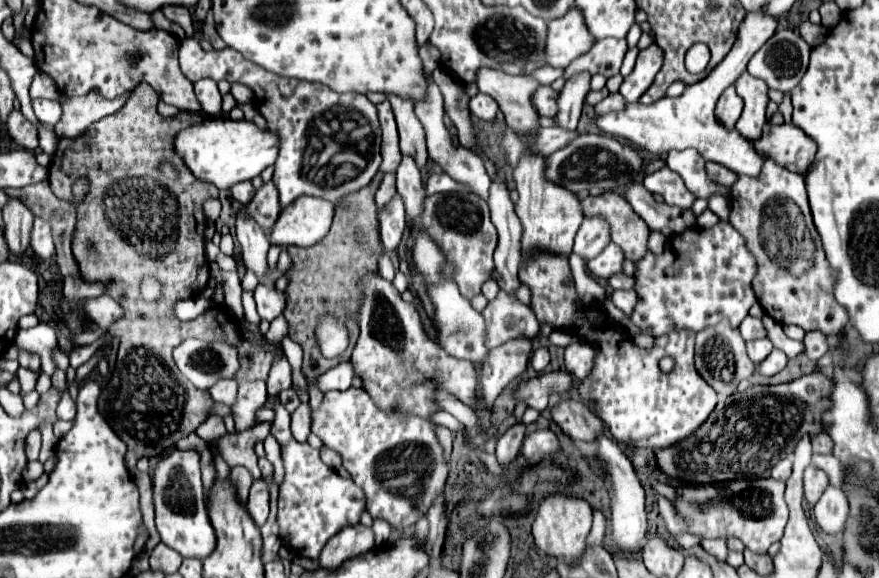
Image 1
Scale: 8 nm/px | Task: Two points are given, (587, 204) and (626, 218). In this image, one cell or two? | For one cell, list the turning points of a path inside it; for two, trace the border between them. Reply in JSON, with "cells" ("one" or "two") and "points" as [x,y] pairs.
{"cells":"one","points":[[592,209],[624,209]]}

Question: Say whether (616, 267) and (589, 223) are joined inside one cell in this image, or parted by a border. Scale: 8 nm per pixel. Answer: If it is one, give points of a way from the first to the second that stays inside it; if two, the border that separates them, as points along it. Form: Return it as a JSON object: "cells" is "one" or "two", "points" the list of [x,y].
{"cells":"two","points":[[587,262],[591,261],[593,258],[596,258],[612,242]]}

